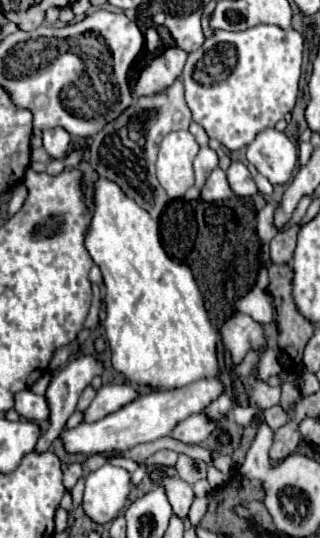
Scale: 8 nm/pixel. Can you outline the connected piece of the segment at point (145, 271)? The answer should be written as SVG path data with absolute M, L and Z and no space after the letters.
M105 178L95 180L93 200L95 206L91 212L91 224L85 234L85 248L93 262L101 268L105 280L107 318L103 326L113 356L113 368L125 374L131 384L149 384L155 388L179 388L199 378L219 374L215 354L217 332L209 324L197 282L185 264L175 262L165 254L157 220L153 220L147 210L131 200L119 184Z

